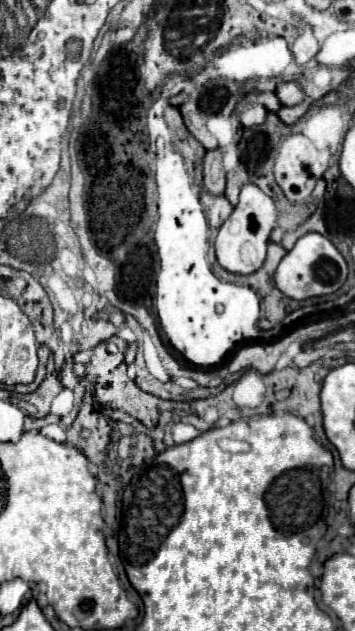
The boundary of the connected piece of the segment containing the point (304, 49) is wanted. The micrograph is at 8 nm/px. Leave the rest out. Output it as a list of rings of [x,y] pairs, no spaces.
[[[306,26],[304,28],[304,32],[294,40],[294,44],[292,44],[292,52],[294,52],[294,56],[296,56],[296,62],[302,66],[302,64],[308,64],[316,54],[318,54],[318,40],[316,40],[316,36],[314,36],[314,32],[312,32],[312,28],[310,26]]]

